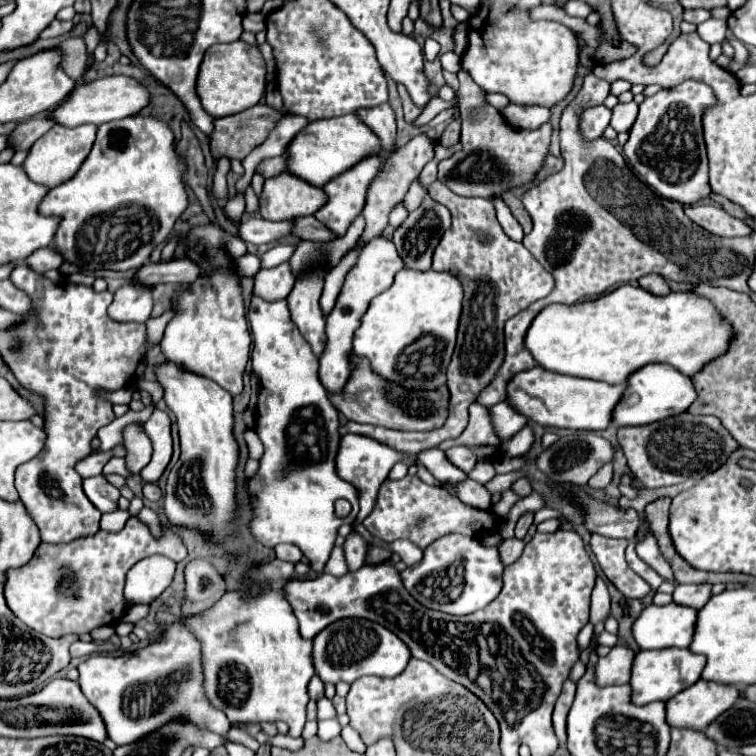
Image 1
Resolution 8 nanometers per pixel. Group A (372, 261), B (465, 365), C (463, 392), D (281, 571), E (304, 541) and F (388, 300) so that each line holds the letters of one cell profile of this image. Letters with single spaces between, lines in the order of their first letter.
A
B C
D
E
F

